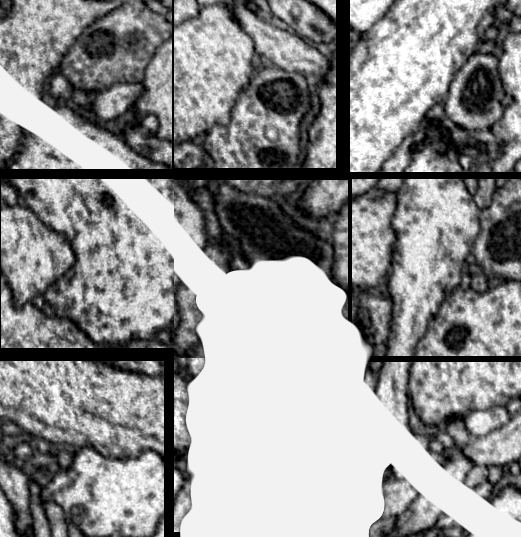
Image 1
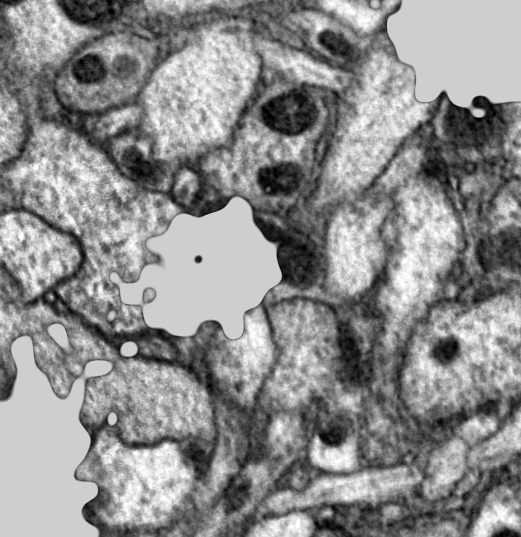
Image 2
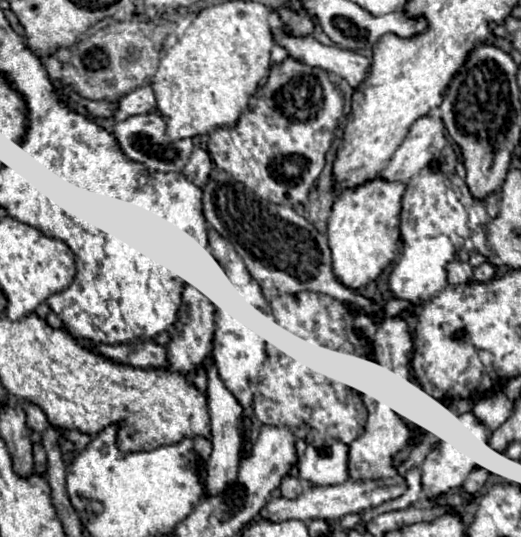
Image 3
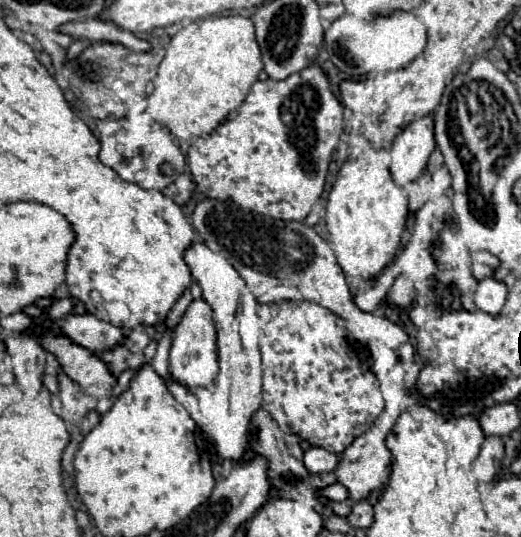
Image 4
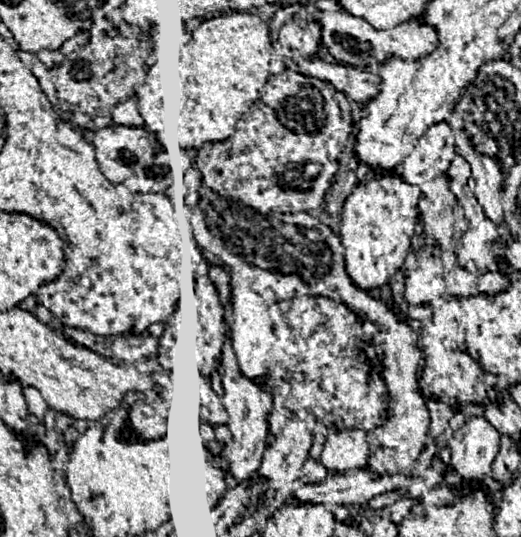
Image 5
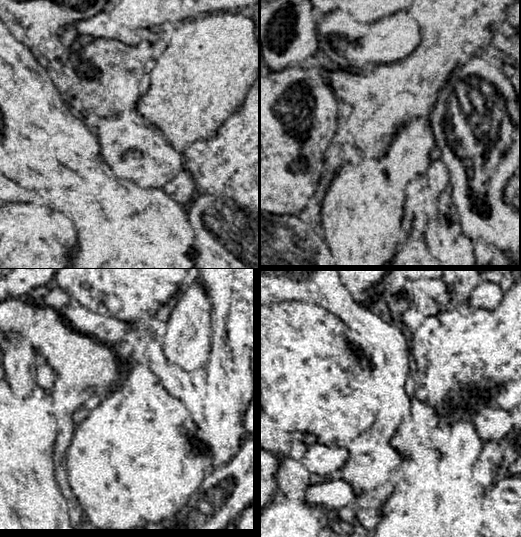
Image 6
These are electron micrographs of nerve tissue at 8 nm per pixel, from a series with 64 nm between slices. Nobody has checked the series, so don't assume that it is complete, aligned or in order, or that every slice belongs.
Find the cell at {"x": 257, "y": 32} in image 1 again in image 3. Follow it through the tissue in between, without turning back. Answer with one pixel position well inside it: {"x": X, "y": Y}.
{"x": 353, "y": 67}

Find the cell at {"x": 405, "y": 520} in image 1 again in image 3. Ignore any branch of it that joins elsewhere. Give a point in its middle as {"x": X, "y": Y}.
{"x": 446, "y": 467}

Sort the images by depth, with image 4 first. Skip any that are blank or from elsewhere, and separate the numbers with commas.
4, 6, 5, 3, 2, 1

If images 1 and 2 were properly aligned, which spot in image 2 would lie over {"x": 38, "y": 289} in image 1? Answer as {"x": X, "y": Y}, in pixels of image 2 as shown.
{"x": 49, "y": 285}

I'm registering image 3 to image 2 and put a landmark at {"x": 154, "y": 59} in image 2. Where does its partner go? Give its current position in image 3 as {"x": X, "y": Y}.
{"x": 162, "y": 46}

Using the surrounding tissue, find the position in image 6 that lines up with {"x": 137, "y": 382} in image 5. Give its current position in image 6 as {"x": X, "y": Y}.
{"x": 141, "y": 372}

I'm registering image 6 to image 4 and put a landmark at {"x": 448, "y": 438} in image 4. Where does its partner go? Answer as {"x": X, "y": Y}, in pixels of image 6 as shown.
{"x": 447, "y": 440}

